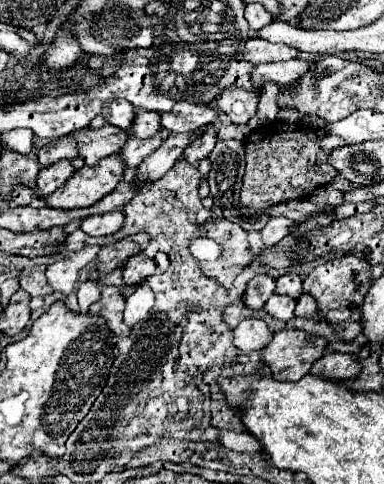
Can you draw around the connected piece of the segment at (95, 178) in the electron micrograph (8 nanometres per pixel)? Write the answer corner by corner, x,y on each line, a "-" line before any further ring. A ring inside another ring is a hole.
111,155
93,167
83,165
71,175
67,185
59,187
55,193
51,193
51,197
43,197
43,201
55,209
93,205
117,187
117,183
123,179
123,171
125,165
117,155

